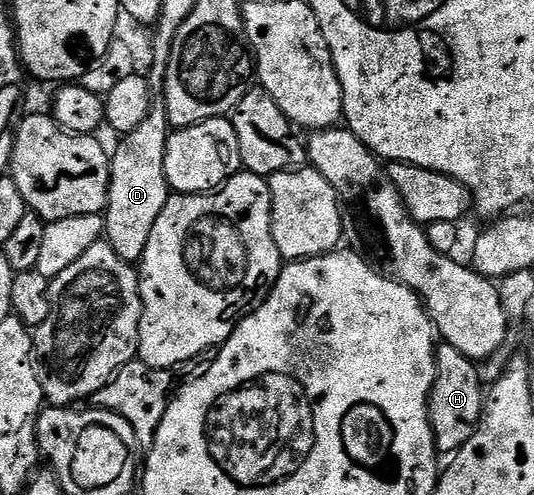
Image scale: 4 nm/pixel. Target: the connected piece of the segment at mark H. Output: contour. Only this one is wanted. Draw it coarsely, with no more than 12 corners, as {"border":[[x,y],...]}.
{"border":[[442,343],[434,352],[430,428],[453,456],[482,419],[479,364]]}

